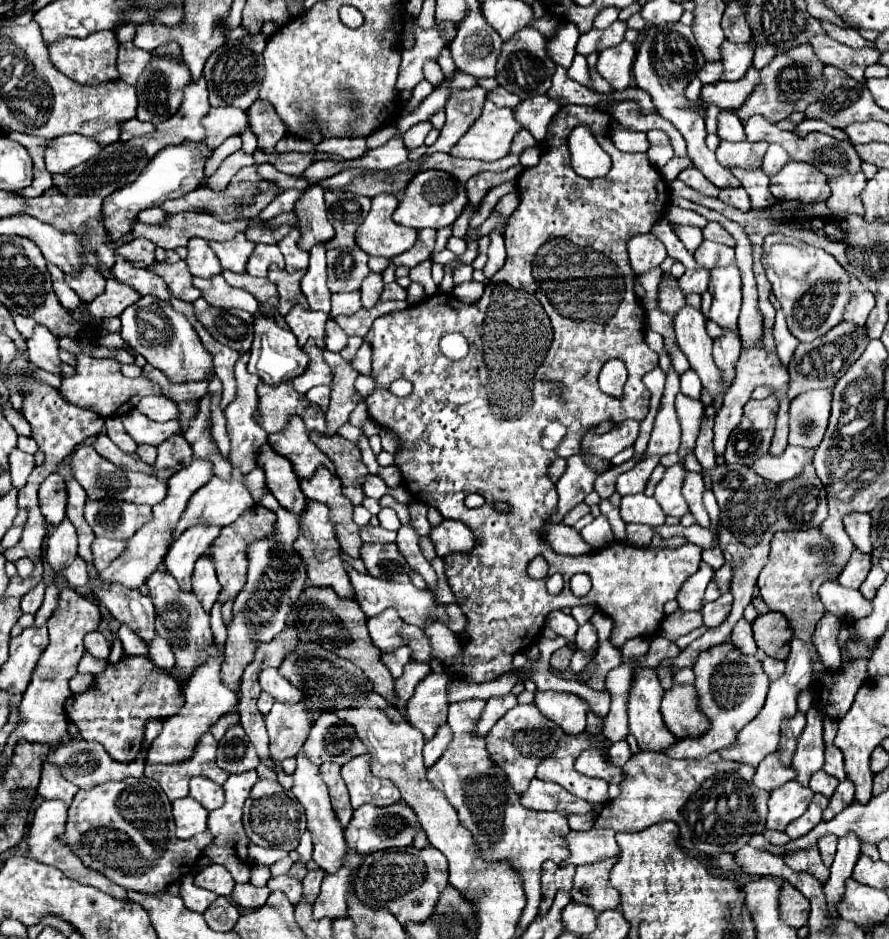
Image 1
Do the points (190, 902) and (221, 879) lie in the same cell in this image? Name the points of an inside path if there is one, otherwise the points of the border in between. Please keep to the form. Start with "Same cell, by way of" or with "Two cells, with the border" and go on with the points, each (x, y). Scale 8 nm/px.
Two cells, with the border (194, 874), (193, 884), (195, 884), (195, 886), (198, 886), (199, 888), (204, 888), (205, 890), (210, 890), (211, 892), (217, 894), (218, 897)

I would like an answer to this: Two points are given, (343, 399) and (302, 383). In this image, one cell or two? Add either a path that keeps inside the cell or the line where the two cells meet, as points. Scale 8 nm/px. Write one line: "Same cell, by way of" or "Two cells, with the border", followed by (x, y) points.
Two cells, with the border (322, 349), (323, 358), (331, 367), (333, 373), (332, 382), (329, 385)

